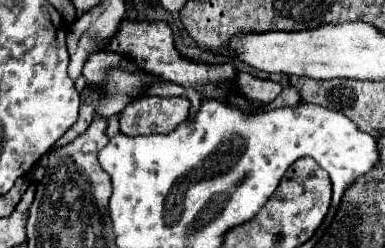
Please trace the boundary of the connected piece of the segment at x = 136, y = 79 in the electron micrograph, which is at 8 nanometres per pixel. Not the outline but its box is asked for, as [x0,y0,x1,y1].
[53,69,154,148]

